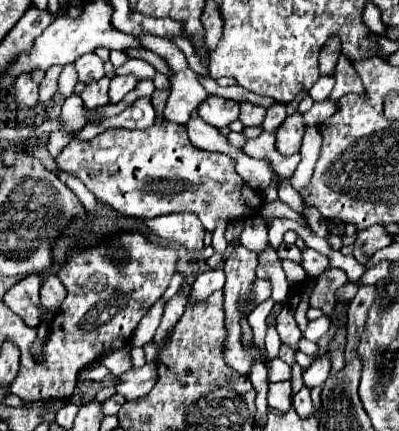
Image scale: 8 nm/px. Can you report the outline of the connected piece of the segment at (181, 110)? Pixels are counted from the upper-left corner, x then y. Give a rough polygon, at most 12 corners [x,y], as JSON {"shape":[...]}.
{"shape":[[141,35],[173,73],[165,117],[185,125],[207,91],[183,51],[169,39]]}

